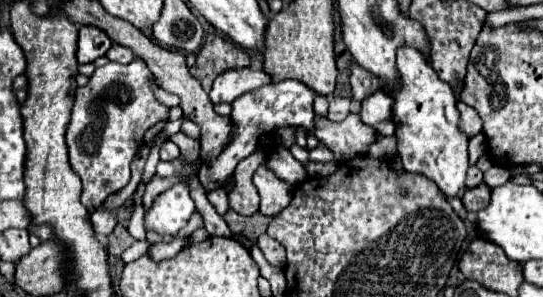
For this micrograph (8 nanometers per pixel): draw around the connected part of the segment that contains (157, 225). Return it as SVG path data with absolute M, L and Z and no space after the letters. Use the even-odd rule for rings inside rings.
M185 184L161 192L153 206L145 210L145 230L153 230L159 236L177 236L195 212L195 204Z

